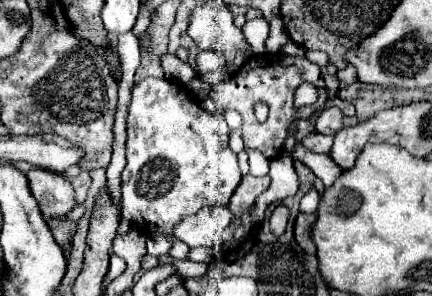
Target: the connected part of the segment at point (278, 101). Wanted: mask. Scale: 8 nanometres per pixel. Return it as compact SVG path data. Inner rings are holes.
M262 54L262 56L252 56L248 58L238 72L234 72L228 80L212 86L210 90L210 98L222 108L222 110L238 110L242 114L242 140L244 140L244 148L250 150L258 150L262 152L268 160L276 158L282 152L284 146L284 138L288 132L288 124L294 118L310 118L312 114L320 112L324 108L326 102L326 86L320 74L320 68L306 60L306 58L294 58L294 56L286 56L286 54ZM302 82L310 82L312 86L316 86L318 90L318 100L310 106L302 106L302 108L294 108L294 92ZM256 102L266 102L270 106L270 114L266 122L258 122L254 120L254 104Z

